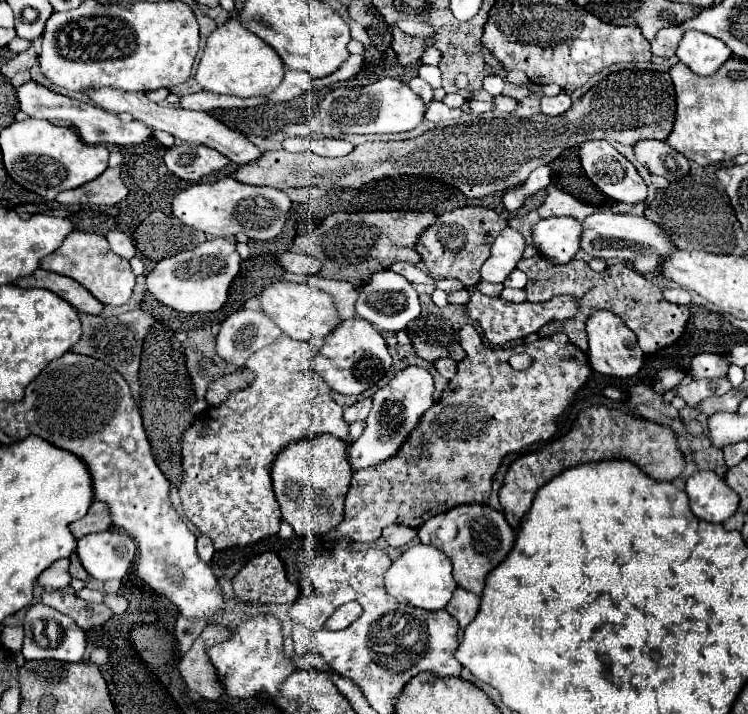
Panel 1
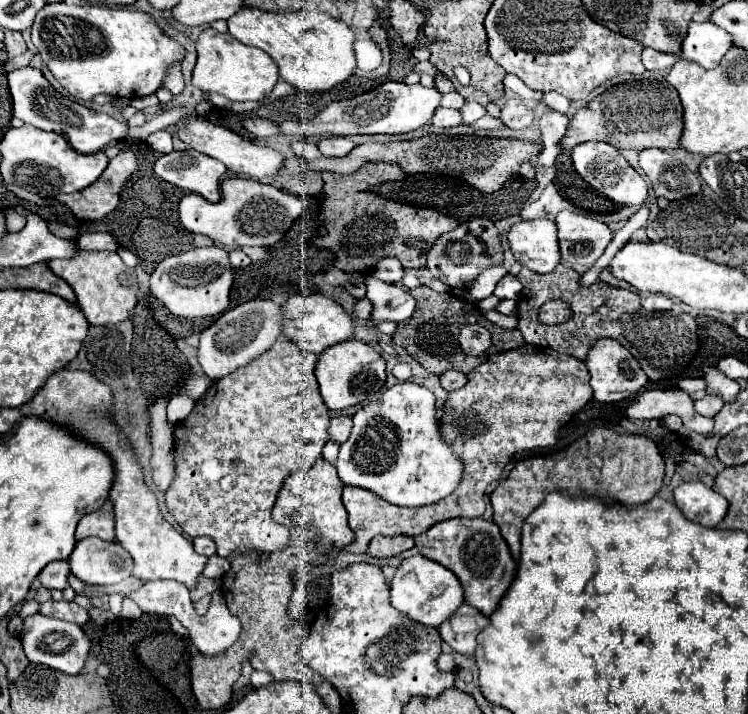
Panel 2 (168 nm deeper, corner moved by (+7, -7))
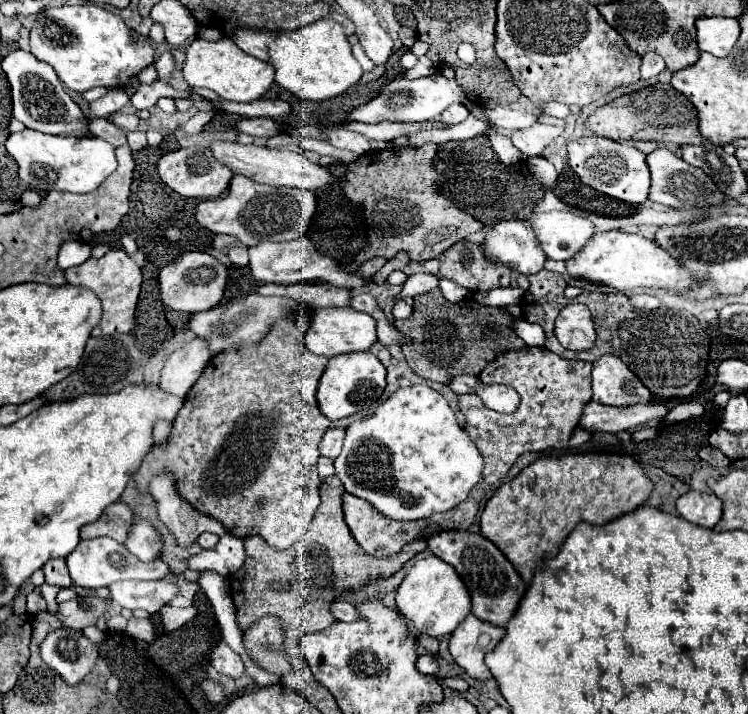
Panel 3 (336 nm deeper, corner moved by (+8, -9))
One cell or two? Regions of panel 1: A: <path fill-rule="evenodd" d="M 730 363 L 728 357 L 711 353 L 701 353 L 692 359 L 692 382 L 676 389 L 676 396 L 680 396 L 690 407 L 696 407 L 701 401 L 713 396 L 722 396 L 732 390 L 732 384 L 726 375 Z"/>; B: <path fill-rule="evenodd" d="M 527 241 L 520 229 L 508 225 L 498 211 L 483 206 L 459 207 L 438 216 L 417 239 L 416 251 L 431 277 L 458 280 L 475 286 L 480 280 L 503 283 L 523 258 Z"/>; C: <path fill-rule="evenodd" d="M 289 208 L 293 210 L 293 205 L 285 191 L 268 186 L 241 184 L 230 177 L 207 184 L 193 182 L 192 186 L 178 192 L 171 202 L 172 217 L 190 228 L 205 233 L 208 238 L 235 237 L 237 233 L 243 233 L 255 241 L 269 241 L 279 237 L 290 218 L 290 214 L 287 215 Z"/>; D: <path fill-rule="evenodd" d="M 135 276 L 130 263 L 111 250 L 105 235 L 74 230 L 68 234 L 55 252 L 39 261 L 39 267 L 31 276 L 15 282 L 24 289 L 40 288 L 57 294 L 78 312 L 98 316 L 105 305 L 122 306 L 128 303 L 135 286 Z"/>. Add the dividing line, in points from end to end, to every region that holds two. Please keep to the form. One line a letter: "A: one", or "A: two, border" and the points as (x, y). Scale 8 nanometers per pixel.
A: two, border (725, 377), (702, 377), (693, 381)
B: two, border (508, 225), (490, 245), (489, 255), (479, 270), (480, 279)
C: one
D: two, border (38, 268), (72, 277), (104, 305)

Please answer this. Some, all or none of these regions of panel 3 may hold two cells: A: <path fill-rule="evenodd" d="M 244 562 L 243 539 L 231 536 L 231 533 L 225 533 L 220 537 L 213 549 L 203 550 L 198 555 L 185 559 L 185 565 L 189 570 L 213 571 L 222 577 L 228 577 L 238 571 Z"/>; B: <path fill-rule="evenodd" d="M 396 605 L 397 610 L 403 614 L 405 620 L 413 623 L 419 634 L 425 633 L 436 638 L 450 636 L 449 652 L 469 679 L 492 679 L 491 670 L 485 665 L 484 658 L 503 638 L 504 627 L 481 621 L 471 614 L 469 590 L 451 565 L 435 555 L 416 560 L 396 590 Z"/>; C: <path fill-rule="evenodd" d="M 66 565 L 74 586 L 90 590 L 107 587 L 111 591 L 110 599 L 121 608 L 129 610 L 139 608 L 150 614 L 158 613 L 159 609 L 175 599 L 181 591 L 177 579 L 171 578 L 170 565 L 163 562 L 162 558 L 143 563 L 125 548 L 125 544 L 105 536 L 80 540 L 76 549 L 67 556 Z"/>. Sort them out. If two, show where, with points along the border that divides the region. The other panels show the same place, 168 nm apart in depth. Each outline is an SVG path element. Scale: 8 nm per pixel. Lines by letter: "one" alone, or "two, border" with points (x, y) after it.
A: one
B: two, border (470, 614), (462, 620), (450, 635)
C: two, border (170, 577), (125, 579), (113, 582), (108, 588)

